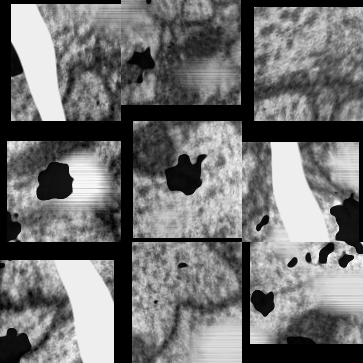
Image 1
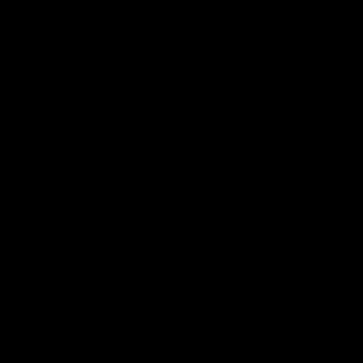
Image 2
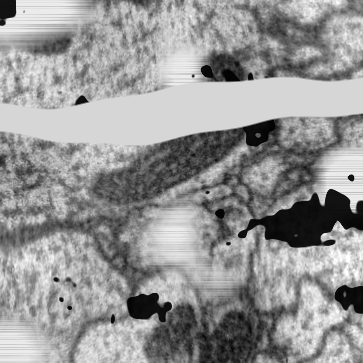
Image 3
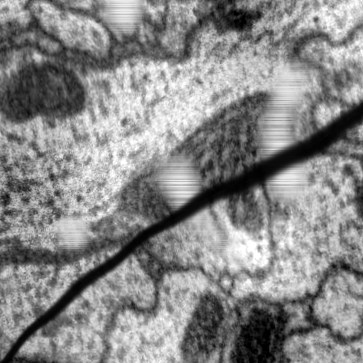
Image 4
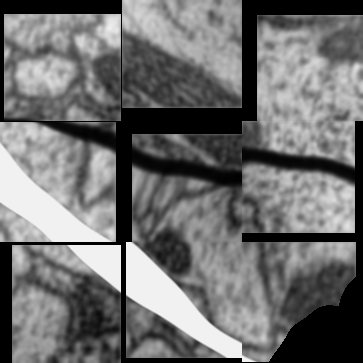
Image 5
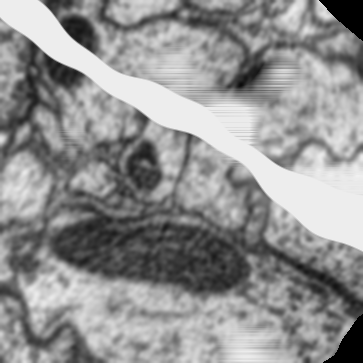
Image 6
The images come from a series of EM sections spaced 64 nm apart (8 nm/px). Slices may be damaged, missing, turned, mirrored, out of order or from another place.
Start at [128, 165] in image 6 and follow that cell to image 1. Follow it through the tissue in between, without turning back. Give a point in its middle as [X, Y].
[199, 7]

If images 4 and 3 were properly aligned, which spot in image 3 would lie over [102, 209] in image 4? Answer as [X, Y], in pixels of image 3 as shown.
[63, 194]

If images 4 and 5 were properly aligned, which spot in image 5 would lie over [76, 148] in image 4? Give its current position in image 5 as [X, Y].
[318, 87]

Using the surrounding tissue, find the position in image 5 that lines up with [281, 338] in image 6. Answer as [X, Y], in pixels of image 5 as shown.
[336, 120]

